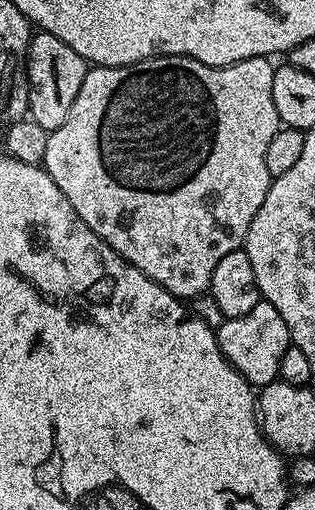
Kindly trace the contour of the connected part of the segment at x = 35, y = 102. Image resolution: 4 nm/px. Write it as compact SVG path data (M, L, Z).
M41 32L31 37L25 60L29 121L40 124L40 128L47 132L60 128L80 93L80 84L84 84L87 62L82 59L80 52L72 52L64 40L56 40L56 36Z

